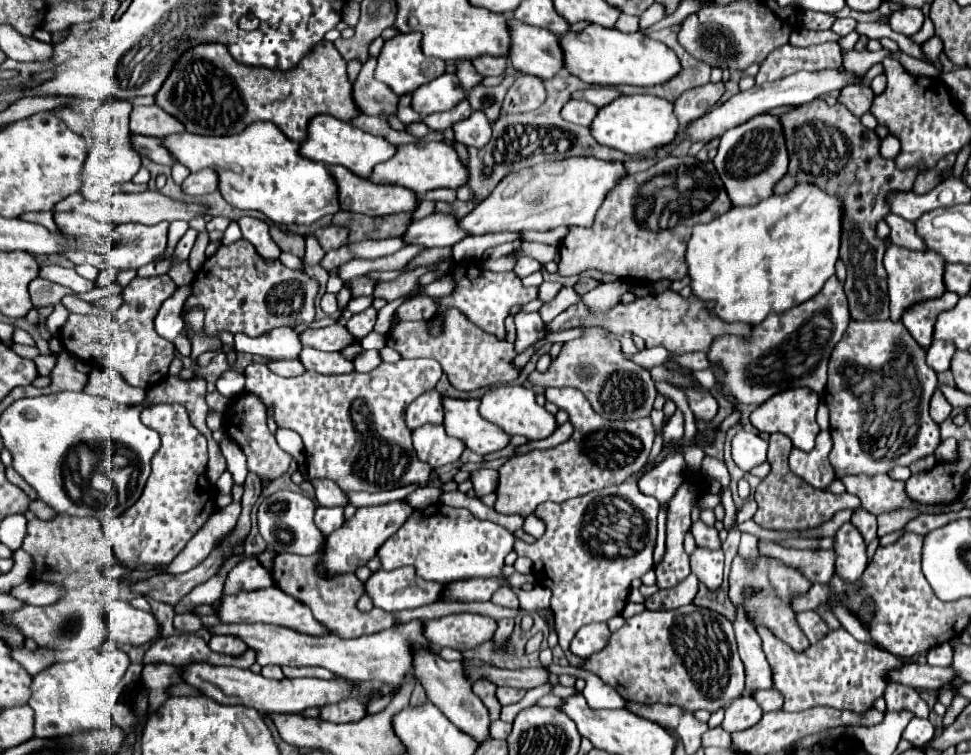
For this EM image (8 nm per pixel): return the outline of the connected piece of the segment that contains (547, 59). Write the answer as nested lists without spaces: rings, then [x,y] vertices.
[[[510,18],[510,50],[508,58],[518,72],[538,78],[554,78],[562,70],[562,48],[558,36]]]

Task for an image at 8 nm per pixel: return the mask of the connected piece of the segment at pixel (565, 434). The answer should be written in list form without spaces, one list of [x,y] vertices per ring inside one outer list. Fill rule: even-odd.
[[[565,422],[548,438],[537,441],[529,441],[527,444],[519,446],[516,450],[516,455],[523,455],[534,449],[550,449],[556,447],[568,440],[572,433],[573,426],[569,422]]]

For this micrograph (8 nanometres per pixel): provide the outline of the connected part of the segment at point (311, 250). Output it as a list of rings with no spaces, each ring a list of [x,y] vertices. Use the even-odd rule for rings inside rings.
[[[312,236],[306,238],[306,256],[304,256],[304,266],[312,266],[312,264],[320,264],[320,260],[324,258],[324,250],[318,244],[318,240],[314,240]]]

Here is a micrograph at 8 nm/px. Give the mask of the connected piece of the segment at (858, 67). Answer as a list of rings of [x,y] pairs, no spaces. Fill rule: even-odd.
[[[842,48],[842,58],[844,58],[844,62],[842,62],[844,68],[862,74],[862,72],[868,72],[874,64],[882,62],[884,54],[882,54],[882,50],[878,50],[878,52],[868,52],[868,50],[860,52],[860,50],[854,50],[854,48],[852,50]]]

